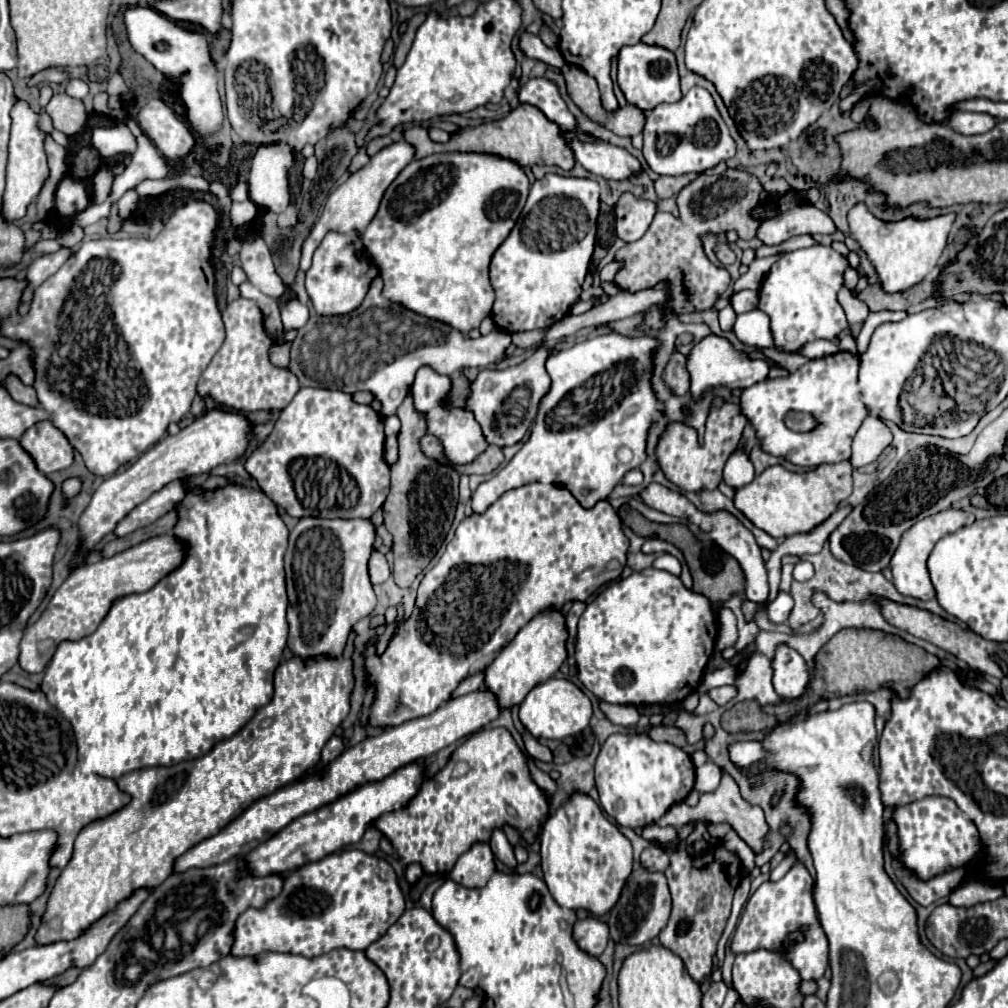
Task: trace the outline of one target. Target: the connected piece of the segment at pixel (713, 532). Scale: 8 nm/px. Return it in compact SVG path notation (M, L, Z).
M691 511L687 517L691 523L695 523L705 537L709 537L713 543L717 543L723 551L727 551L731 557L735 557L745 573L745 595L751 601L767 601L769 585L767 585L767 571L765 571L765 561L761 557L761 549L755 543L753 533L729 511L715 511L715 513L705 513L705 511Z

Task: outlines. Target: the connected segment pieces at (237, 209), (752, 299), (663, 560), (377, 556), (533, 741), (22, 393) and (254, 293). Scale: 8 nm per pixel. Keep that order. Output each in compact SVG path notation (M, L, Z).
M251 199L241 201L241 203L233 203L233 207L231 207L231 223L233 223L233 227L239 227L243 223L253 221L255 215L257 215L257 205Z
M739 291L737 295L733 295L731 305L733 305L735 313L747 313L757 307L757 301L759 301L757 291Z
M657 555L653 567L655 567L655 569L669 571L669 573L673 573L673 575L681 575L681 565L679 565L679 561L677 561L673 555Z
M373 551L371 553L371 559L369 559L369 571L373 573L373 577L379 577L379 579L387 579L391 575L391 569L387 565L387 559L383 553L379 551Z
M525 731L522 735L525 749L527 753L534 759L542 762L551 762L553 760L552 751L540 744L536 738L531 736L528 731Z
M7 377L7 381L3 383L3 387L9 391L9 395L17 401L17 403L23 403L23 405L29 405L29 407L39 407L39 399L33 391L33 387L25 387L17 377Z
M245 281L239 289L241 289L241 297L245 297L245 299L253 299L257 305L259 305L259 297L267 297L267 295L263 295L255 285L251 285L249 281Z

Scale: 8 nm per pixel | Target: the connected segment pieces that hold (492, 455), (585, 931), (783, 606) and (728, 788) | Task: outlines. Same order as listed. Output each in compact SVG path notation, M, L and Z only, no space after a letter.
M489 445L489 447L479 455L473 462L462 465L454 466L460 474L466 475L483 475L493 472L503 463L503 451L496 445Z
M587 917L573 925L573 939L575 943L589 953L591 957L599 957L609 941L609 929L595 917Z
M779 593L777 599L767 605L767 617L771 623L781 625L787 621L791 609L793 609L793 597L789 593Z
M725 773L721 775L719 787L717 787L715 791L711 791L711 793L703 793L701 799L699 799L699 803L697 803L695 807L689 807L687 803L677 803L677 805L673 805L673 807L657 821L657 825L661 825L661 827L673 825L673 827L679 829L681 825L685 825L685 823L689 823L689 821L729 823L729 825L737 831L737 835L739 835L755 853L761 851L761 847L763 847L763 835L769 833L769 827L767 827L767 823L765 823L763 811L761 811L759 807L753 807L753 805L749 805L747 801L743 801L743 797L739 795L739 787L737 787L735 779L733 779L731 775L725 775Z

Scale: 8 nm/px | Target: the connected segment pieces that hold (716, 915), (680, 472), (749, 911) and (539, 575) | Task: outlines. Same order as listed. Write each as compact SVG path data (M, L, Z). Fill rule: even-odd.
M689 825L679 829L679 845L673 853L669 853L671 865L665 871L665 877L673 897L673 911L667 927L661 931L661 945L679 955L689 975L697 983L703 983L711 977L713 955L731 913L733 893L741 881L741 859L735 853L727 851L723 843L713 845L701 857L691 857L685 851L685 839L691 829L693 827Z
M715 399L713 409L707 419L707 431L705 431L703 446L699 445L697 433L693 427L685 427L683 421L673 421L667 425L665 433L657 441L655 459L661 467L661 471L665 473L665 477L671 483L679 485L683 491L693 491L693 493L701 493L703 489L713 491L722 481L725 461L737 449L737 443L741 439L745 423L747 421L741 415L739 405L723 403L721 399Z
M799 861L795 863L789 873L779 881L765 881L745 903L745 911L739 919L739 925L735 929L731 951L735 955L749 953L757 949L769 949L769 951L781 951L785 959L799 971L801 979L821 979L827 965L829 965L829 947L825 933L819 925L817 911L813 905L813 877L807 871L807 867ZM801 933L803 939L797 943L791 943L789 947L785 941L789 935Z
M529 483L525 487L519 487L519 489L513 489L513 491L507 491L503 493L485 513L481 515L471 515L467 519L461 521L461 525L457 527L455 531L455 537L453 541L447 545L443 557L439 559L439 563L425 573L425 577L421 579L421 585L419 585L419 591L417 591L417 603L415 603L415 609L411 613L409 619L405 619L397 633L393 635L393 639L389 641L387 649L383 651L383 655L377 655L377 649L375 649L375 637L371 637L367 641L367 647L363 651L363 659L365 659L365 671L367 671L367 681L365 681L365 687L371 687L375 685L375 697L373 697L373 703L371 703L371 713L369 713L369 725L373 727L397 727L405 721L411 721L411 719L417 719L417 717L423 717L423 715L429 715L433 713L439 705L443 705L445 701L451 699L451 693L457 689L457 685L467 679L469 675L475 675L483 669L489 667L489 663L493 663L493 659L499 655L499 651L519 633L519 629L523 625L527 625L537 613L549 609L549 607L555 607L555 609L561 609L567 601L587 601L599 587L603 587L605 583L613 581L613 579L619 579L623 567L625 567L625 559L627 559L627 549L629 549L629 541L627 537L623 535L623 529L621 529L621 519L619 515L613 511L613 507L607 503L607 501L599 501L593 509L583 509L577 499L567 491L567 489L561 489L557 485L547 485L547 483Z

